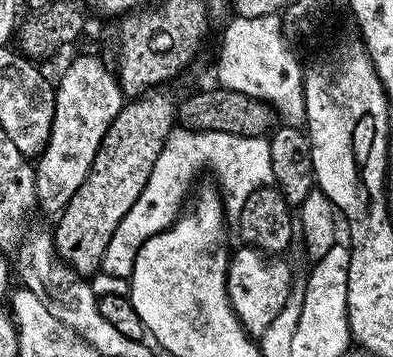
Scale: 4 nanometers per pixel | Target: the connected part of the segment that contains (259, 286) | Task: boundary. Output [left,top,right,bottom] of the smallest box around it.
[226,248,295,340]

